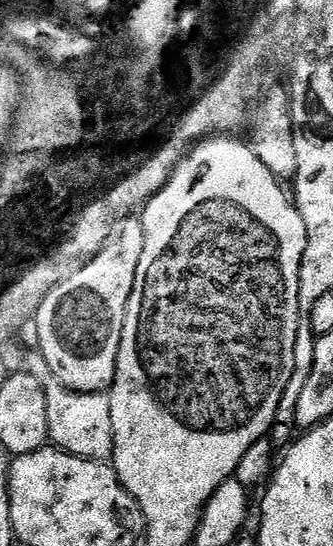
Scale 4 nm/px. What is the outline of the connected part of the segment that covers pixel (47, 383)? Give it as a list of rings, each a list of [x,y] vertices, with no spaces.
[[[39,354],[26,357],[22,368],[34,378],[38,378],[38,382],[46,394],[48,421],[50,422],[49,441],[60,451],[68,452],[78,458],[111,461],[116,450],[111,395],[104,392],[75,392],[70,390],[62,382],[58,382],[58,378],[54,378],[46,358]]]

